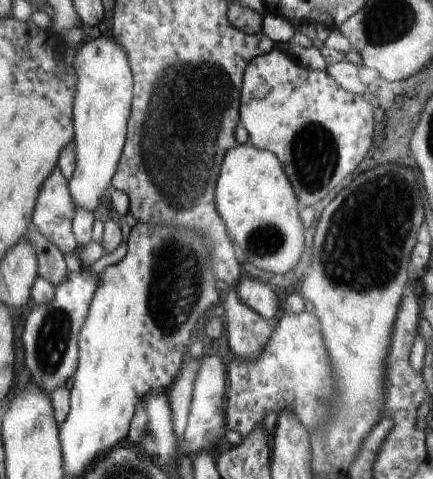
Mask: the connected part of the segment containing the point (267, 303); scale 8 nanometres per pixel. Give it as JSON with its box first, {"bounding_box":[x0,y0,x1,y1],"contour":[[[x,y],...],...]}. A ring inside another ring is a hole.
{"bounding_box":[235,275,280,322],"contour":[[[243,275],[235,288],[237,297],[259,314],[265,321],[272,322],[280,314],[280,292],[251,276]]]}

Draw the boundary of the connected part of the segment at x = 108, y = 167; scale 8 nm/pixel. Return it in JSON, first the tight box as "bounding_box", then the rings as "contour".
{"bounding_box":[68,34,133,213],"contour":[[[104,34],[96,40],[85,39],[76,52],[72,66],[77,74],[73,100],[74,150],[77,157],[68,186],[74,210],[86,209],[92,213],[110,188],[118,168],[132,104],[133,76],[125,50]]]}

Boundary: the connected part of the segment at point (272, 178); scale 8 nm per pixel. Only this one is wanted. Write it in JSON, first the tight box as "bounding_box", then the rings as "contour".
{"bounding_box":[215,142,304,274],"contour":[[[250,142],[244,143],[243,145],[237,144],[234,148],[227,150],[224,160],[222,161],[222,166],[219,170],[217,183],[215,184],[215,205],[220,218],[224,221],[231,242],[240,246],[240,250],[246,254],[247,260],[250,264],[254,264],[256,268],[260,268],[260,270],[266,270],[268,272],[284,274],[285,272],[292,270],[292,268],[298,264],[300,258],[302,258],[302,254],[304,254],[304,228],[302,228],[302,221],[300,220],[299,212],[301,209],[299,200],[294,192],[291,182],[288,180],[288,177],[284,172],[282,163],[270,151],[260,150]]]}

